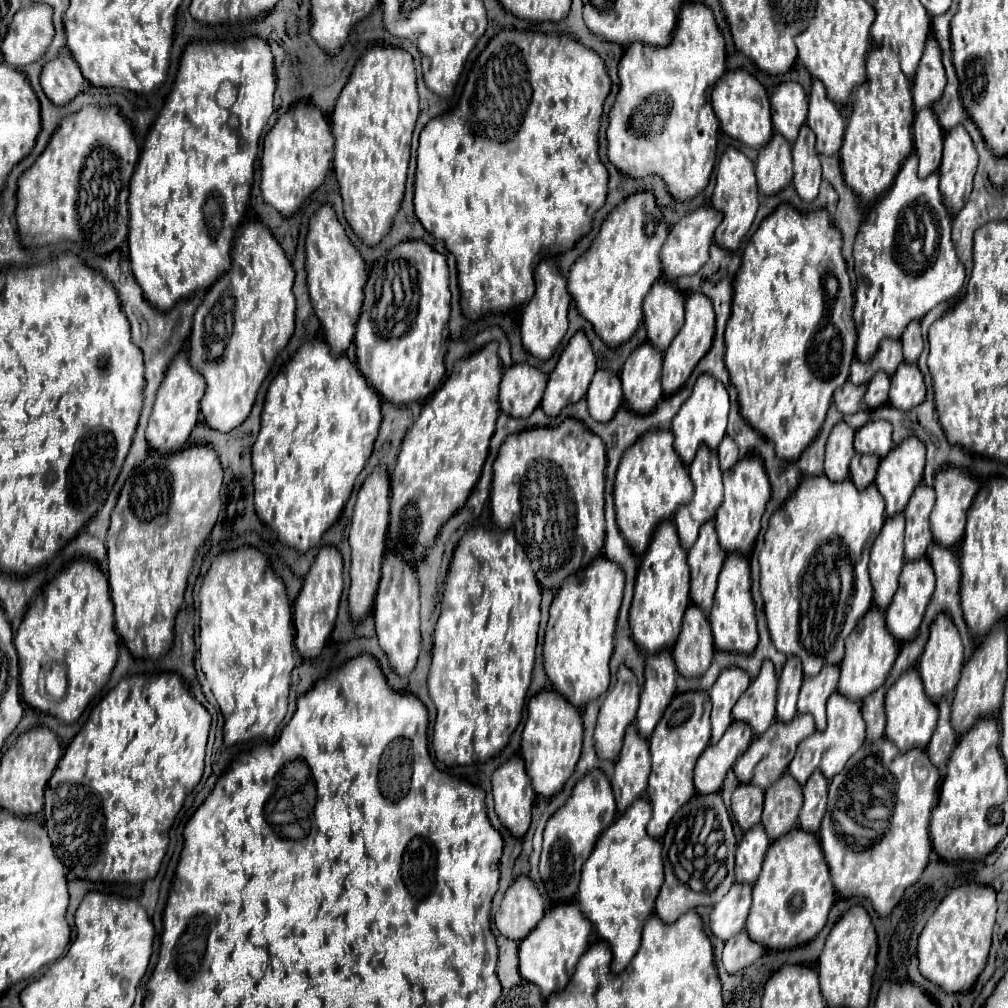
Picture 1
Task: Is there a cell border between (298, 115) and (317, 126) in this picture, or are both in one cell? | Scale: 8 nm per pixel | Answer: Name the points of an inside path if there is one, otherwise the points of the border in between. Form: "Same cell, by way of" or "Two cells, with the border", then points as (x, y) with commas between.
Same cell, by way of (308, 123)

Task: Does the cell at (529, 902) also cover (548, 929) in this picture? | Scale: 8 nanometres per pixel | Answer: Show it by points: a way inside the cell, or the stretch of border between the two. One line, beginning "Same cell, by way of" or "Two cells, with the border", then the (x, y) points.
Two cells, with the border (518, 943), (521, 943), (529, 936), (537, 927), (537, 924), (540, 924), (548, 908)

